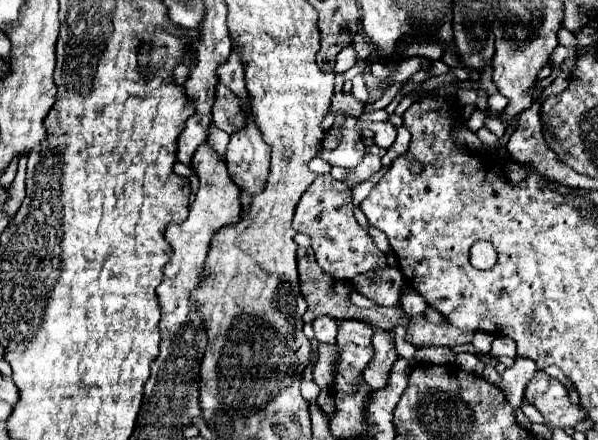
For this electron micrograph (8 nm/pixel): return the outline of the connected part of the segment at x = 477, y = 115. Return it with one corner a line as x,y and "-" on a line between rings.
475,108
475,112
473,112
473,114
469,116
469,120
467,120
467,128
469,128
471,132
477,132
477,130
483,126
485,118
487,118
487,112

